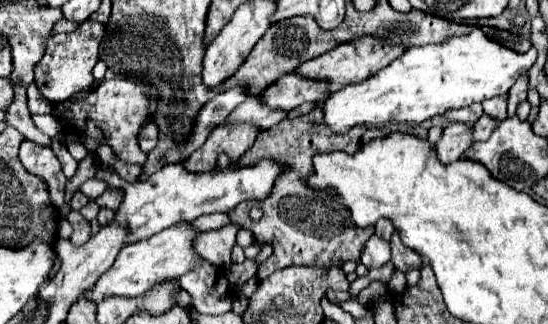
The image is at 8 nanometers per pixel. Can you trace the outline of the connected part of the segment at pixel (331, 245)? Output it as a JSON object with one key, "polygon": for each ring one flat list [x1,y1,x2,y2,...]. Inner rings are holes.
{"polygon":[[313,108,309,114,293,118,293,120,281,120,275,128,269,128,265,132,257,134,255,144,239,158,237,166,253,166,259,160,273,160,285,170,277,176,273,184,273,192,265,200,247,200,241,202,237,208,231,208,229,222,239,224,241,228,247,228,255,234,257,240,271,242,273,254,259,266,257,278,263,280,271,272,295,264,317,264,317,266,333,266,337,262,357,260,365,242,375,232,375,228,357,228,353,224,353,218,327,218,329,212,339,210,347,214,347,208,339,202,335,202,331,190,313,190,307,184,307,178,313,174,313,156,323,152,357,152,361,138,365,134,365,126,355,126,345,136,333,134,323,122,321,108],[251,206,259,206,263,210,263,218,259,222,253,222,249,218]]}

